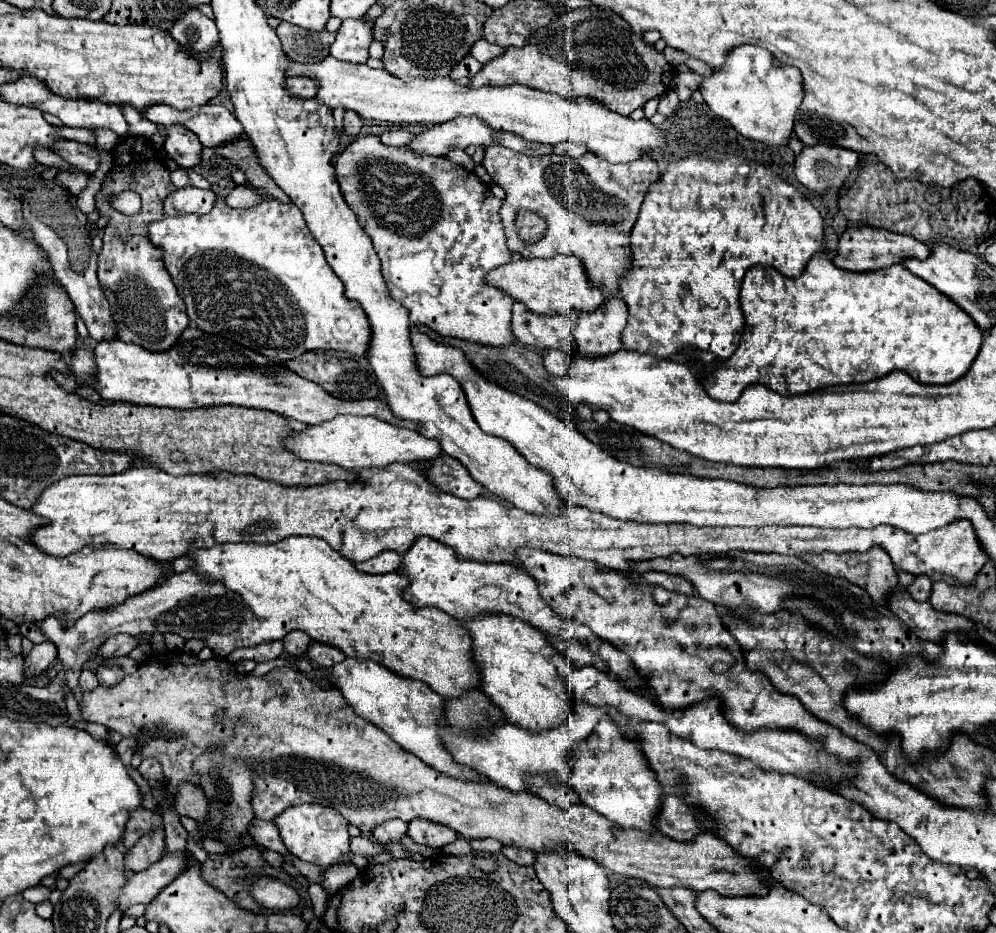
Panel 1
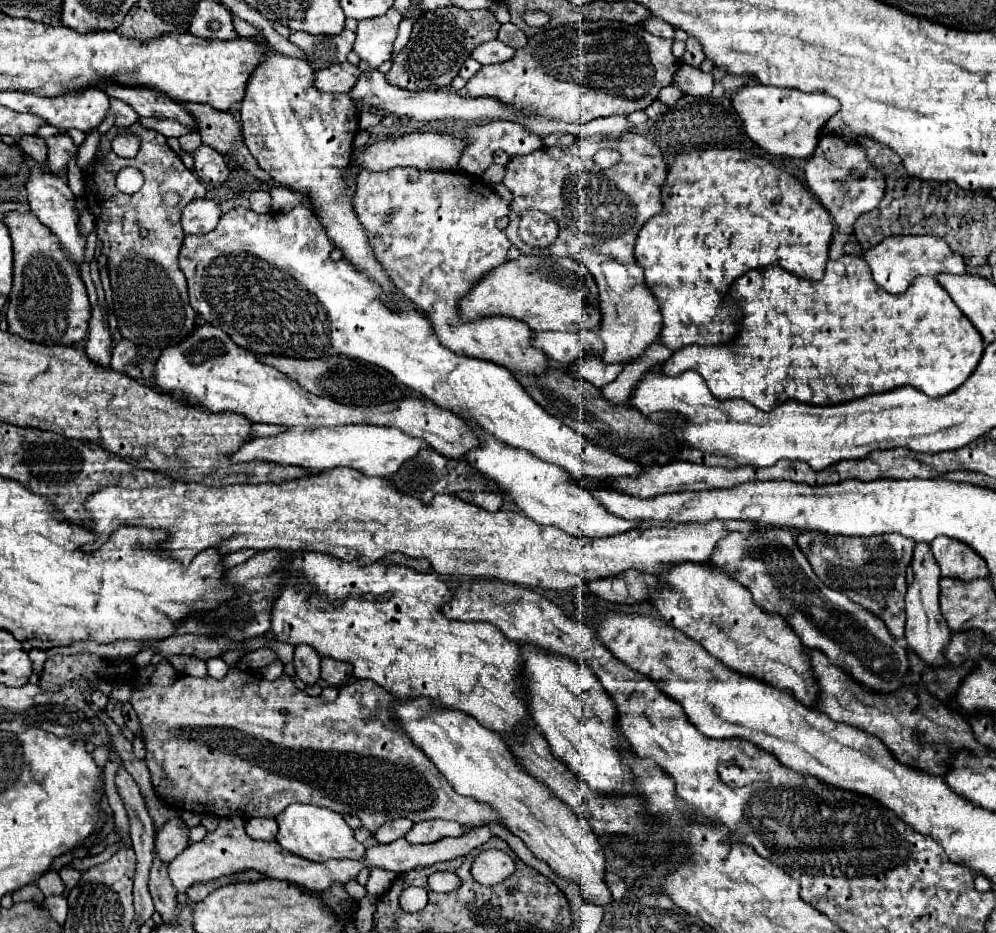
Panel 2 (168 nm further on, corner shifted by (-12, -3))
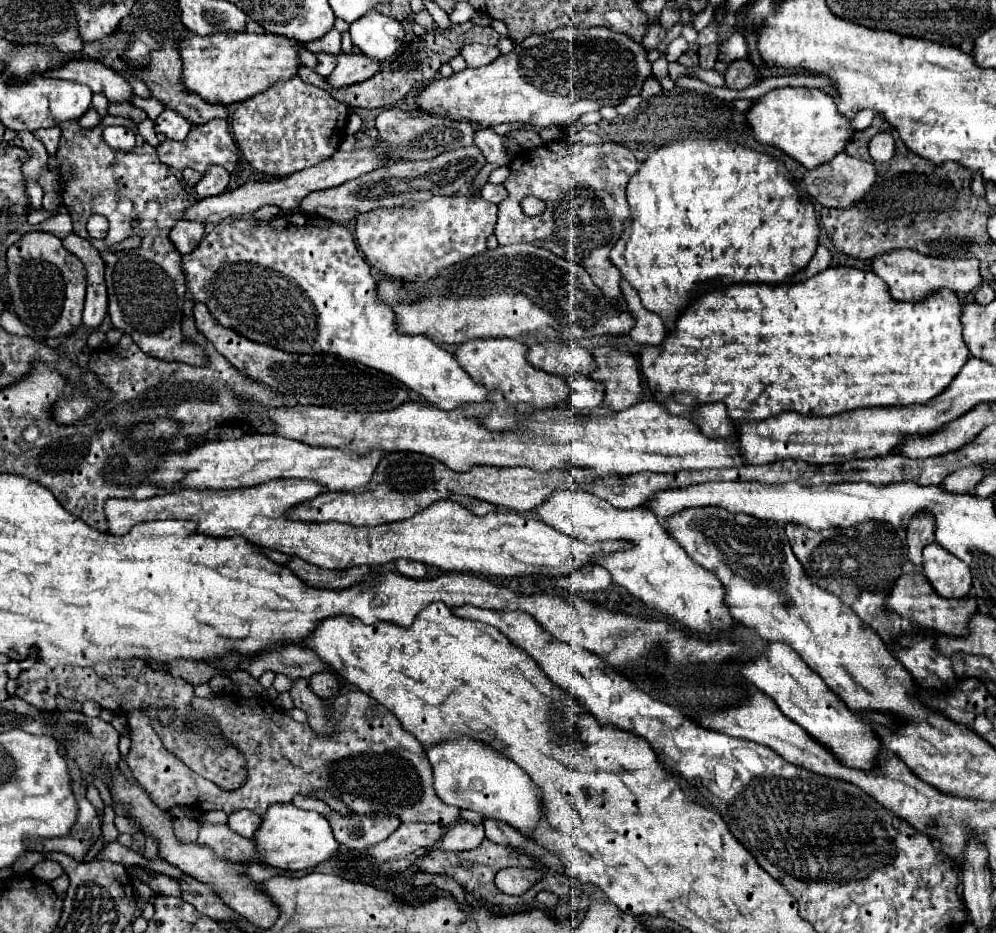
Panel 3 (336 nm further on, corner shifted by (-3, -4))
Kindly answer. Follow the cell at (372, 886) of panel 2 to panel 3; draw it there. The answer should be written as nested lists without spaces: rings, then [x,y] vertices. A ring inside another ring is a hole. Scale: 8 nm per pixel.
[[[275,804],[269,806],[267,814],[261,820],[261,828],[257,828],[257,836],[253,836],[257,850],[267,866],[281,870],[307,870],[317,866],[323,860],[329,860],[339,844],[333,838],[331,826],[325,816],[309,810],[301,810],[293,804]]]

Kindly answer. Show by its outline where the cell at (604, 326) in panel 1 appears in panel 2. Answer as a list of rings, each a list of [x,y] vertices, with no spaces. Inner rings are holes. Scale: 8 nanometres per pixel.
[[[598,355],[578,359],[574,365],[576,365],[576,373],[598,389],[612,383],[624,369],[624,363],[604,363],[604,359]]]

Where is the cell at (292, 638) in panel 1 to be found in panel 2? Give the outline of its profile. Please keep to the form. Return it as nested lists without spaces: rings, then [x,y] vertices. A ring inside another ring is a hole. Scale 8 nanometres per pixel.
[[[296,645],[294,667],[304,683],[316,683],[320,677],[320,655],[310,645]]]

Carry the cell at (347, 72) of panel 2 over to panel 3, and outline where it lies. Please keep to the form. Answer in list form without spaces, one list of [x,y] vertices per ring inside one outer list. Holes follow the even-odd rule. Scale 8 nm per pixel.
[[[341,52],[337,56],[337,60],[339,60],[337,68],[327,78],[327,82],[335,88],[365,82],[381,70],[381,62],[379,60],[369,60],[369,56],[365,56],[365,54],[353,54],[353,52],[345,54],[345,52]]]

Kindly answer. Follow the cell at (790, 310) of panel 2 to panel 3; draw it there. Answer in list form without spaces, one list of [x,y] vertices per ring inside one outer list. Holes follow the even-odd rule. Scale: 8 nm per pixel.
[[[827,268],[817,276],[799,284],[733,284],[699,294],[689,304],[689,308],[685,308],[685,312],[677,318],[677,328],[673,328],[673,332],[667,332],[665,340],[659,346],[643,346],[639,350],[639,364],[651,394],[671,415],[676,416],[690,415],[694,406],[709,402],[723,402],[727,406],[729,418],[743,422],[767,420],[781,412],[797,412],[801,416],[835,416],[859,408],[925,404],[937,394],[941,394],[959,374],[963,364],[969,360],[969,348],[965,348],[961,336],[961,312],[963,300],[955,292],[941,290],[923,302],[899,302],[889,296],[889,288],[885,288],[885,282],[871,272],[855,268]]]

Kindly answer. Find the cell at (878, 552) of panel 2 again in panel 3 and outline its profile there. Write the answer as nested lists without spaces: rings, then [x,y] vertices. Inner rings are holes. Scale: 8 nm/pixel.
[[[785,524],[785,534],[807,576],[819,588],[833,592],[851,608],[863,592],[873,594],[873,604],[883,606],[903,564],[909,560],[905,528],[893,528],[891,524],[855,524],[853,528],[825,528],[821,532],[813,532],[801,524]],[[847,562],[855,562],[855,566]]]

